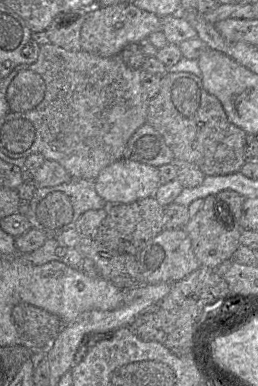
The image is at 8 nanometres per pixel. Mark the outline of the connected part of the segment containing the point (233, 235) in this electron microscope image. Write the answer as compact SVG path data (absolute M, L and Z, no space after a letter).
M207 196L200 210L184 227L202 267L217 268L231 260L240 245L241 228L236 224L232 230L226 230L218 223L218 214L214 214L216 206L216 196Z

